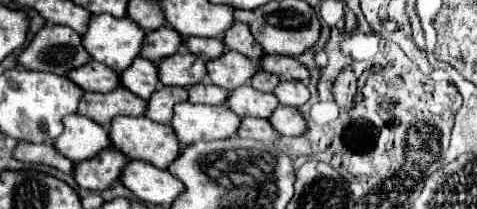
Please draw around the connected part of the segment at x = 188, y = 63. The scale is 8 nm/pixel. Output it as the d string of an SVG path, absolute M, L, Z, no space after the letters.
M179 51L159 63L159 81L163 85L197 85L207 81L205 61L189 51Z

